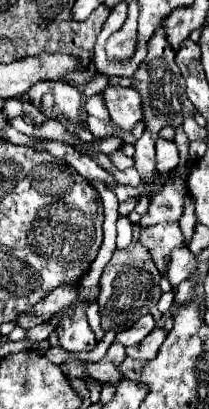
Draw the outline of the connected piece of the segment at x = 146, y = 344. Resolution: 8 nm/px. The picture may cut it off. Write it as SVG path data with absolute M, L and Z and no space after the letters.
M156 327L148 337L144 337L140 341L140 345L126 347L126 355L132 357L132 359L144 359L144 361L146 359L154 359L156 353L158 353L158 349L160 349L160 345L166 339L166 335L168 335L168 331L164 327Z

